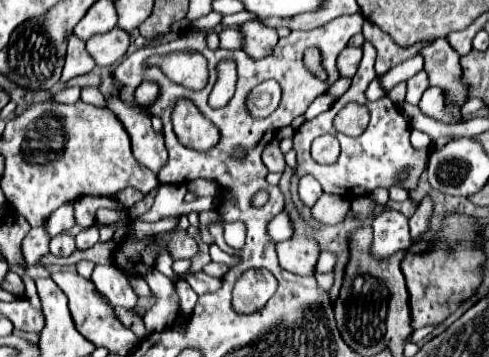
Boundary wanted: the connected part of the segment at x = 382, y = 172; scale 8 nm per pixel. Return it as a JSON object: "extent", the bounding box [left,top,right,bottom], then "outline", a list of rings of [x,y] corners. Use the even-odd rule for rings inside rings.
{"extent":[293,40,427,194],"outline":[[[365,40],[363,44],[363,60],[359,64],[359,70],[357,74],[353,76],[353,82],[351,82],[351,88],[335,100],[335,104],[319,114],[317,118],[313,120],[307,120],[293,136],[293,146],[297,150],[297,166],[295,166],[295,174],[301,178],[301,176],[307,176],[311,174],[321,186],[323,186],[323,192],[331,194],[331,192],[373,192],[375,188],[379,186],[385,186],[385,188],[391,188],[391,186],[397,186],[407,190],[407,192],[413,191],[417,187],[417,180],[419,180],[419,174],[423,172],[425,168],[425,160],[427,160],[427,150],[413,150],[413,146],[409,144],[409,134],[411,134],[411,128],[409,124],[405,122],[405,118],[399,114],[399,110],[395,108],[395,104],[389,100],[389,98],[381,98],[377,102],[369,102],[365,98],[365,88],[369,86],[369,80],[373,80],[375,76],[375,70],[373,70],[373,64],[375,64],[375,46],[371,46],[371,42]],[[349,102],[357,102],[357,104],[363,104],[371,110],[371,122],[367,126],[367,130],[357,136],[357,138],[349,138],[349,136],[343,136],[341,132],[335,130],[333,126],[333,118],[337,116],[337,112],[347,106]],[[323,134],[333,134],[339,138],[341,142],[341,154],[337,158],[335,164],[319,164],[311,158],[309,154],[309,148],[311,148],[311,142],[317,138],[317,136],[323,136]],[[402,171],[408,172],[408,178],[405,180],[399,180],[398,174]]]}

